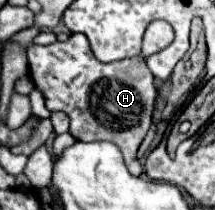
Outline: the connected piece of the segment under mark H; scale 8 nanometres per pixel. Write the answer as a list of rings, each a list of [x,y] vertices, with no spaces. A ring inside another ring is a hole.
[[[154,20],[144,33],[139,56],[102,63],[92,55],[88,39],[82,33],[72,33],[66,43],[56,41],[52,45],[30,45],[30,77],[36,89],[44,95],[46,109],[64,111],[70,117],[70,133],[74,139],[110,141],[118,145],[128,171],[138,177],[142,173],[142,165],[136,159],[136,151],[144,133],[148,133],[156,101],[154,77],[146,67],[145,59],[170,45],[173,39],[172,26],[164,20]]]

